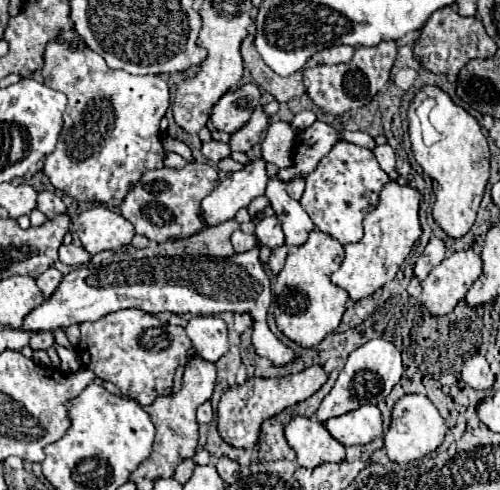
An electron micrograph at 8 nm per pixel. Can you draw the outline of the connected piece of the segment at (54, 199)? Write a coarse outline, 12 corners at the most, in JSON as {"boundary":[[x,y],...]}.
{"boundary":[[50,191],[38,193],[38,209],[54,219],[66,213],[62,199]]}

